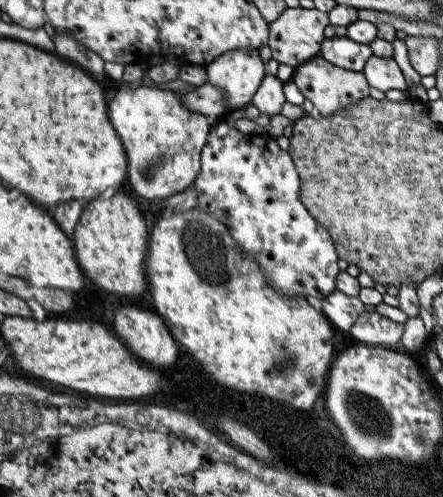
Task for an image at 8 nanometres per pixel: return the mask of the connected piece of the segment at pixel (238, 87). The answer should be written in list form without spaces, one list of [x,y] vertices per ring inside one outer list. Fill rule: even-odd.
[[[237,48],[217,56],[208,66],[207,82],[226,95],[227,113],[250,104],[267,75],[257,48]]]

